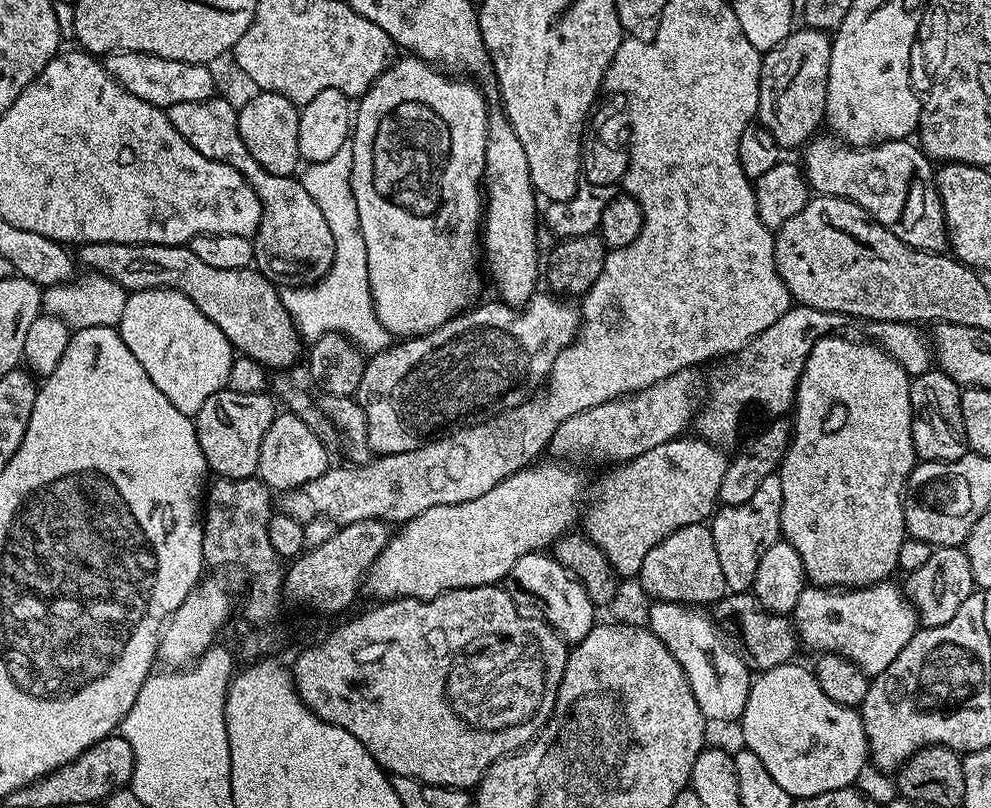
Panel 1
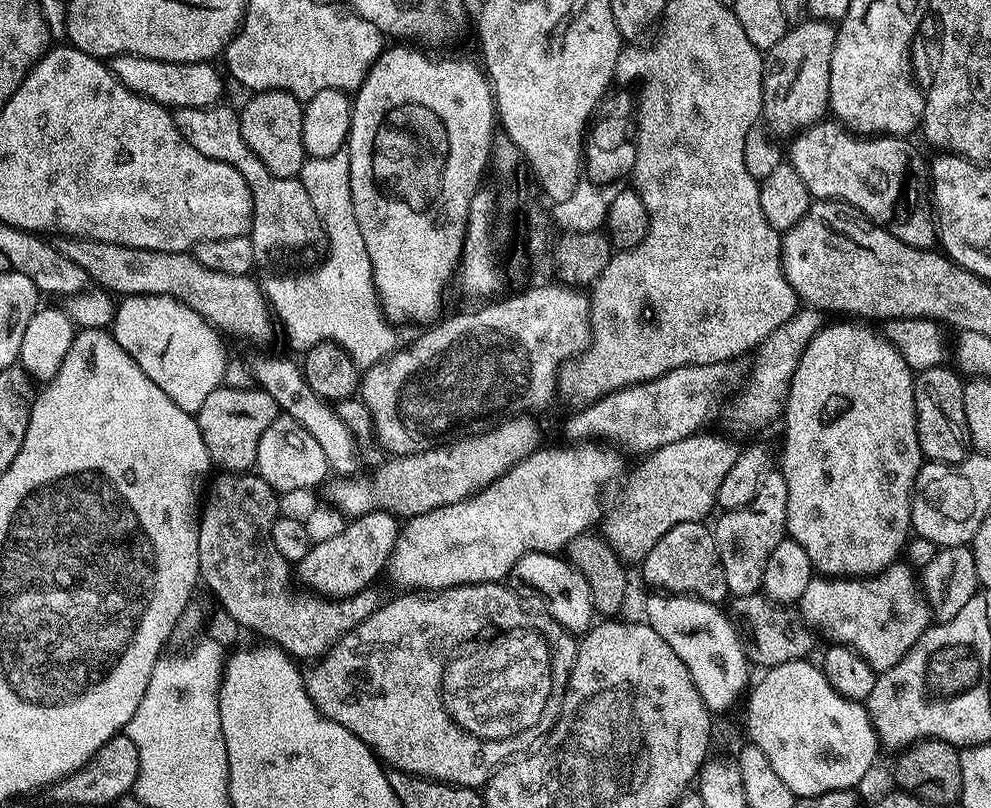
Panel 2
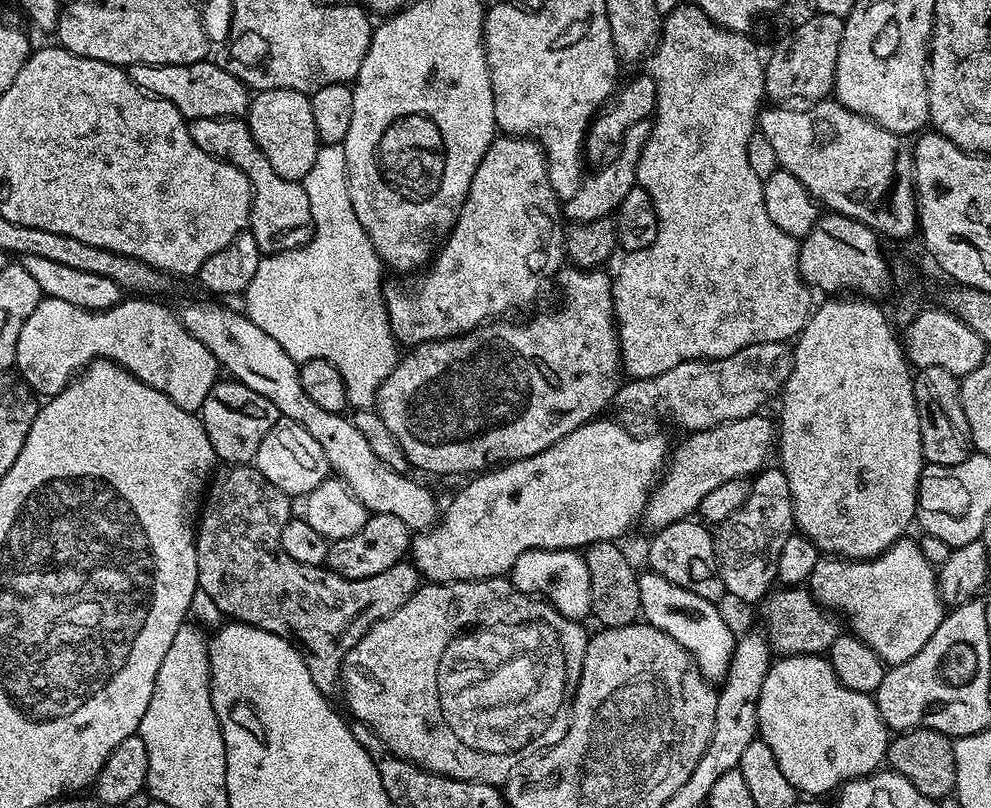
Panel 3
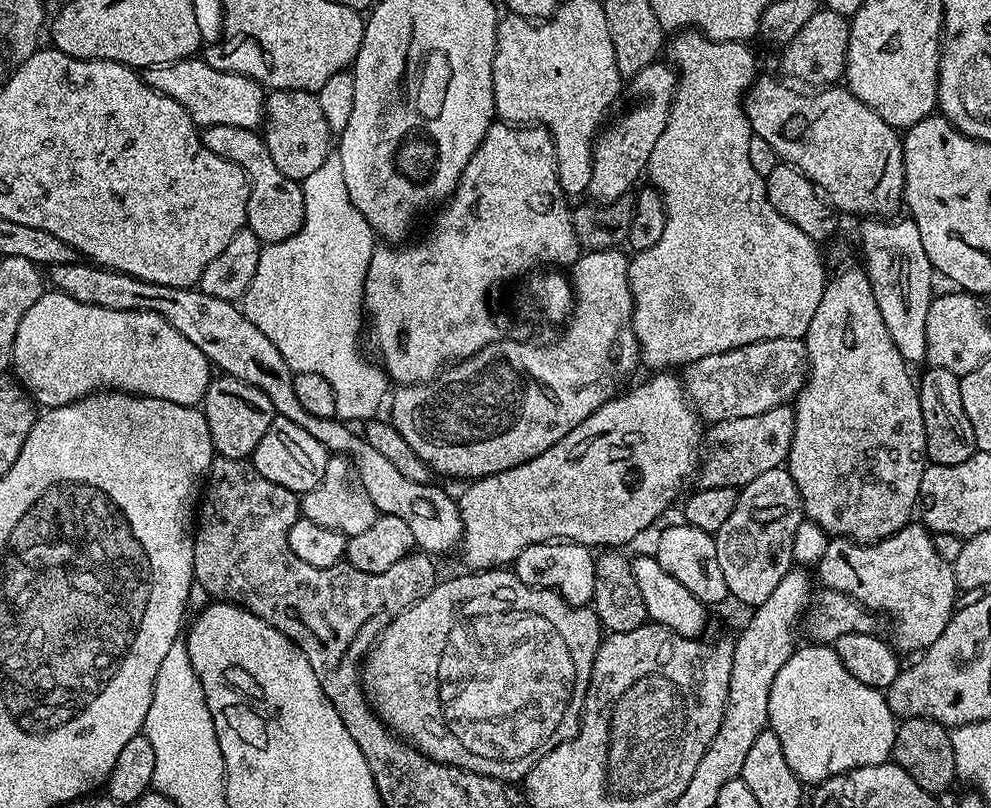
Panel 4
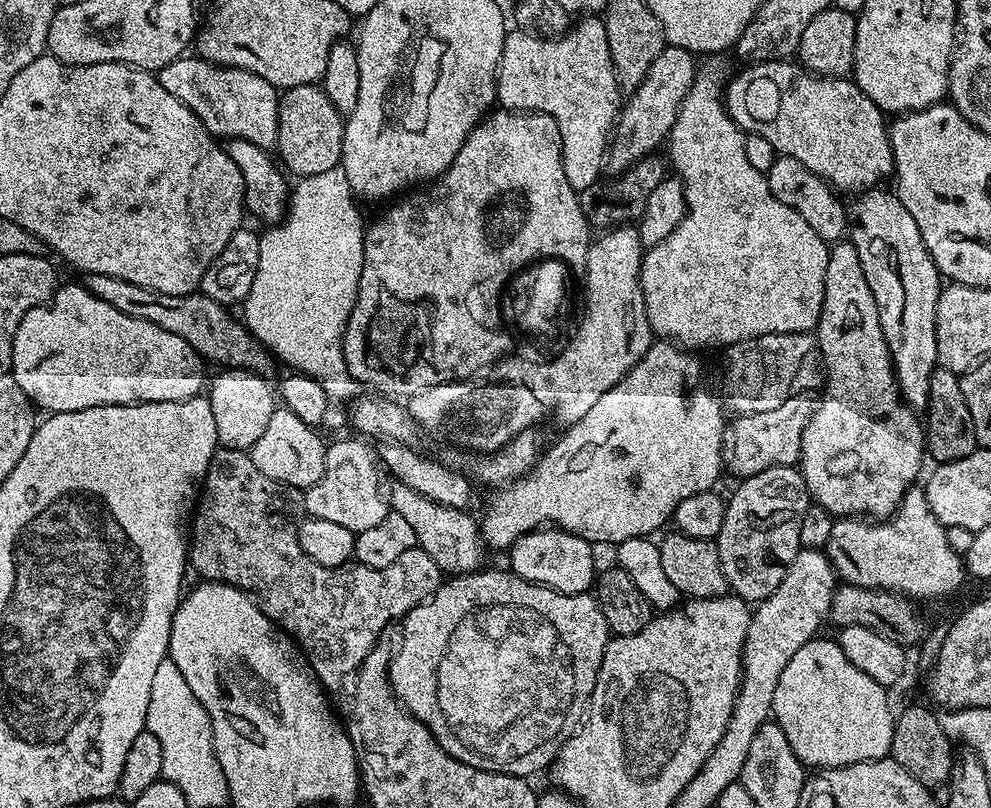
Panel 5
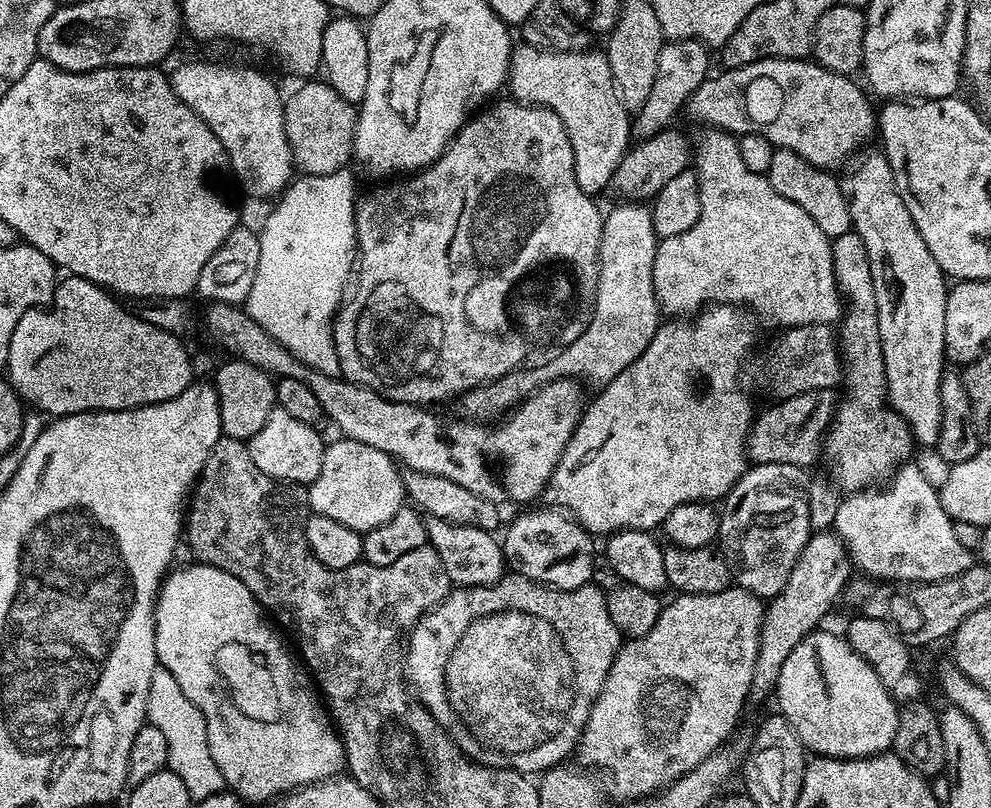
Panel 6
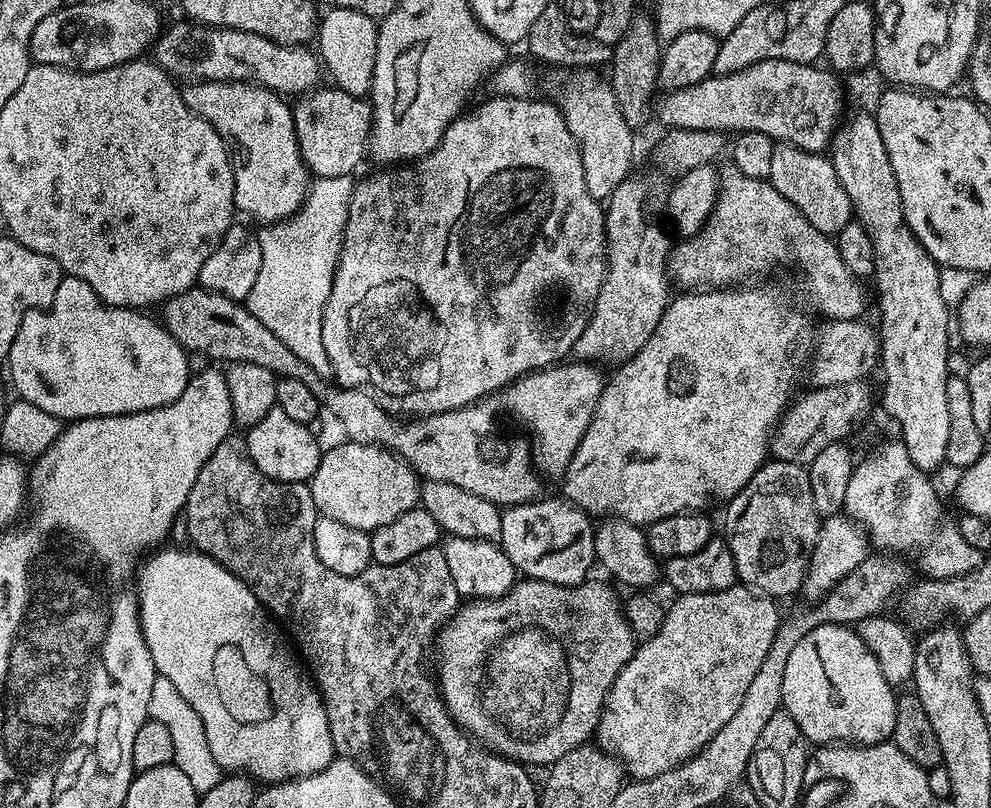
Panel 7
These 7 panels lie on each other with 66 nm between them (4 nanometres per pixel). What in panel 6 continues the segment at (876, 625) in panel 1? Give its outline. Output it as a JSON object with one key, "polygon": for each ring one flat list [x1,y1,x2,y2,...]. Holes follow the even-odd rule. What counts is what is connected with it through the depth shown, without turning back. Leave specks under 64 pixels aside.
{"polygon":[[913,462,897,467,891,480,882,490,865,490,845,495,838,506,838,518,832,528,840,537,853,565,865,572,863,575,877,576,880,582,911,582,929,584,962,574,974,563,974,554,958,542,954,534,954,522,946,514,940,501,937,485,928,481,928,476]]}

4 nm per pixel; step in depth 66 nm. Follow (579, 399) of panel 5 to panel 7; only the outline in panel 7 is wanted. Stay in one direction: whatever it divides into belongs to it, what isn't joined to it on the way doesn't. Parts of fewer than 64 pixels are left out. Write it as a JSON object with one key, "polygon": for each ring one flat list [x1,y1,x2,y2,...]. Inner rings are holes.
{"polygon":[[642,172,638,176,630,174,607,201,604,228,608,231,608,270,604,274,600,295,591,309,592,317,583,325,582,334,574,340,574,352,576,348,581,361,605,360,616,366,636,356,638,350,646,346,668,308,668,254,674,244,668,241,664,224,666,228,670,180,667,175,656,172]]}

